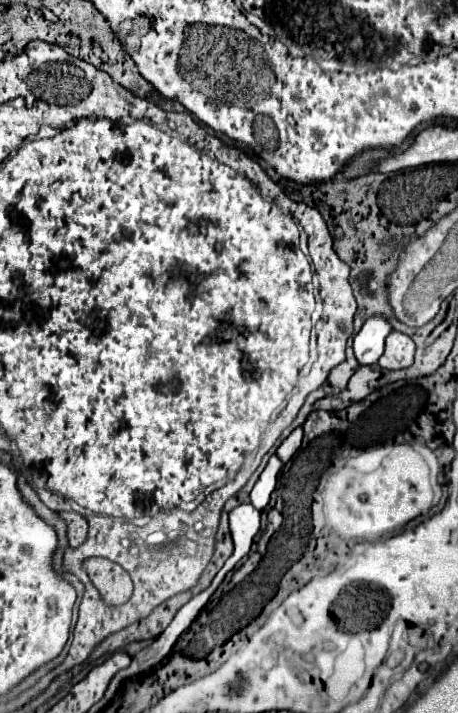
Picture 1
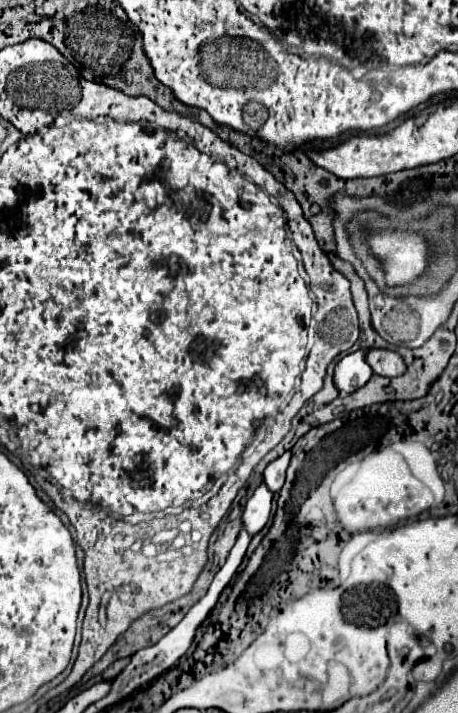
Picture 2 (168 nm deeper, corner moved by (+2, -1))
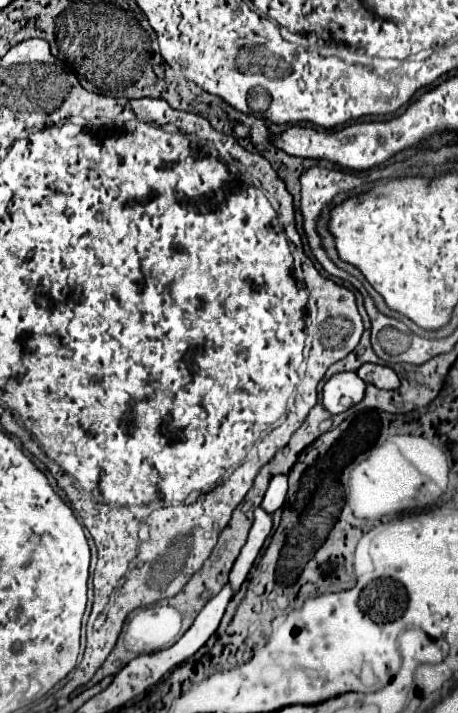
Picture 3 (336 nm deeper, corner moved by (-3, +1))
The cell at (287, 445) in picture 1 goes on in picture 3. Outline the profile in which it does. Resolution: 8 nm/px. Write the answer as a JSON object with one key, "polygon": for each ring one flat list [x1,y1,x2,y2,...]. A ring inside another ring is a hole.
{"polygon":[[279,474,271,480,271,484,267,488,267,494,261,502,261,508,273,516,273,512,279,510,285,504,285,494,287,494,287,476]]}

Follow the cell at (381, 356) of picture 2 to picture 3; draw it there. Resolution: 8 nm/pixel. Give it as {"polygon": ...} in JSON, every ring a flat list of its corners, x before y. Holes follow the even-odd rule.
{"polygon":[[363,364,357,374,367,382,367,384,373,384,381,390,395,390,399,388,399,378,397,374,387,368,387,366,377,366,377,364]]}

